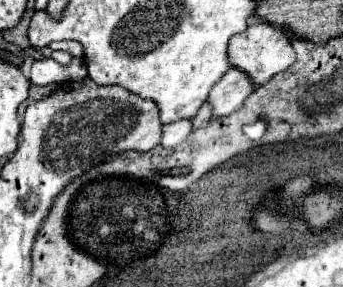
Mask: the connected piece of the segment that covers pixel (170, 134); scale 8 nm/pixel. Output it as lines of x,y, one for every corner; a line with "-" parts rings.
192,119
186,121
176,121
170,125
164,125
164,135
162,135
162,145
178,145
178,139
184,139
192,133

